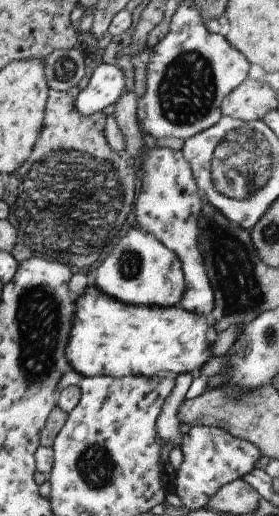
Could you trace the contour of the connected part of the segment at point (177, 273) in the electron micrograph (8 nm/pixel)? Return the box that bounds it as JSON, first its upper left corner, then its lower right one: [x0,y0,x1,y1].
[90,226,186,307]

